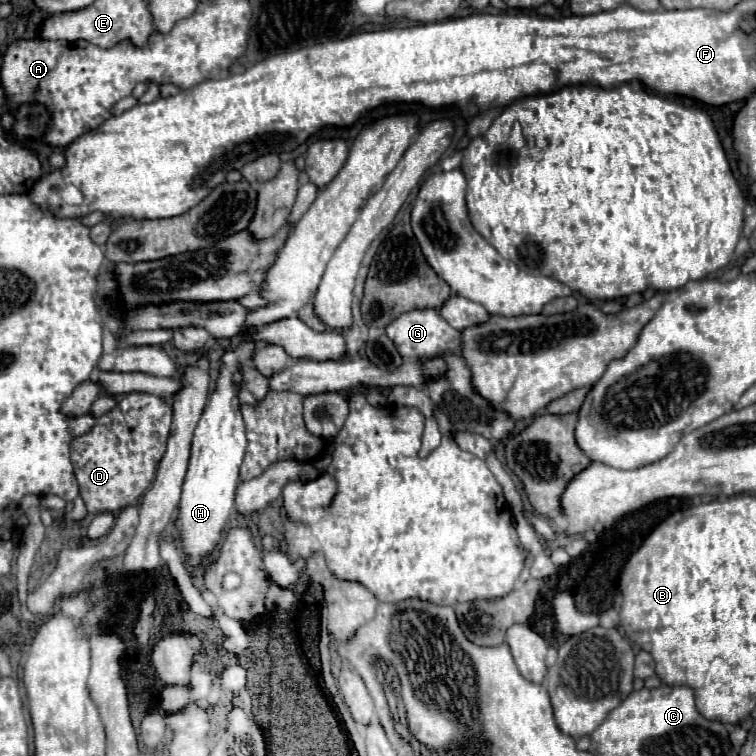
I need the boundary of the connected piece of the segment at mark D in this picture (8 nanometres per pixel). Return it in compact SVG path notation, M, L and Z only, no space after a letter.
M131 392L121 396L113 410L97 418L87 434L71 440L71 462L89 514L123 510L145 494L165 452L171 418L171 406L159 396Z

